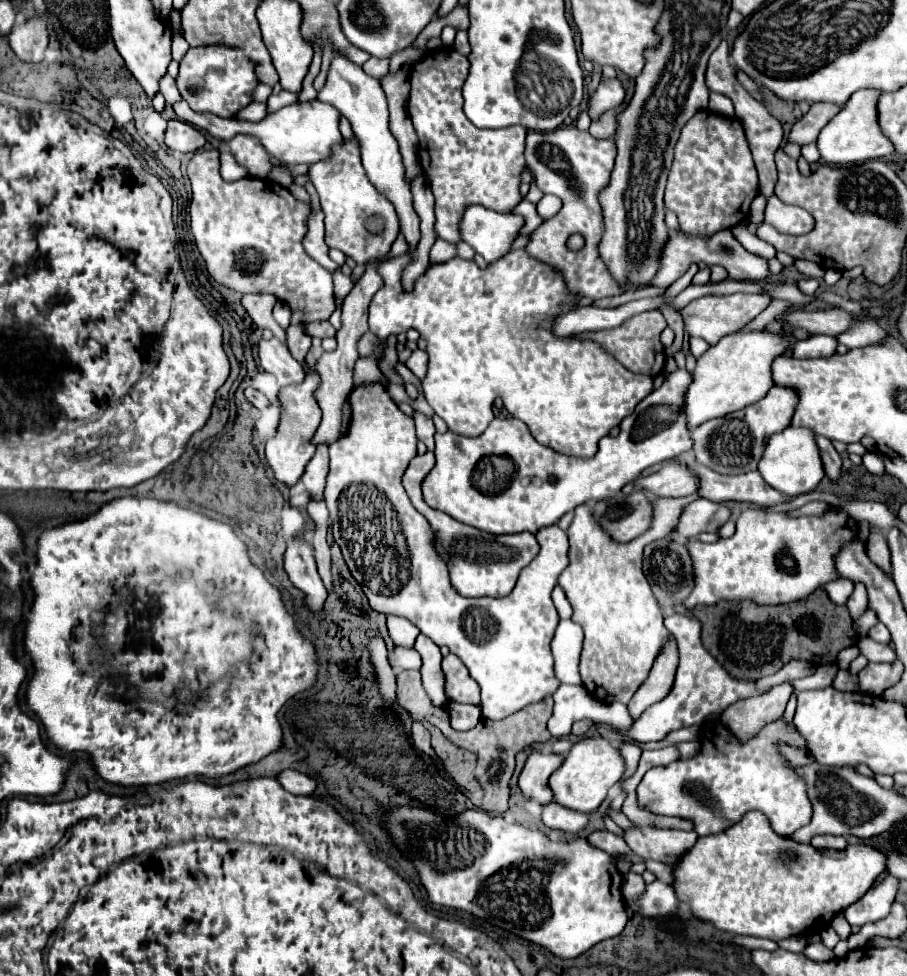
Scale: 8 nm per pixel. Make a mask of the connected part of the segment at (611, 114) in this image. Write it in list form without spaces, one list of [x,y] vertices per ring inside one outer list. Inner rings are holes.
[[[608,110],[606,114],[600,116],[598,122],[590,124],[590,134],[598,140],[612,138],[616,132],[616,110]]]

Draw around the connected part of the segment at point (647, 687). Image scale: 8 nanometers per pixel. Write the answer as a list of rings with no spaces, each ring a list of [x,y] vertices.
[[[672,640],[658,654],[648,680],[636,690],[636,694],[628,704],[628,712],[634,720],[638,720],[646,708],[656,704],[656,700],[664,700],[664,696],[668,696],[674,684],[676,668],[678,668],[678,648],[676,642]]]

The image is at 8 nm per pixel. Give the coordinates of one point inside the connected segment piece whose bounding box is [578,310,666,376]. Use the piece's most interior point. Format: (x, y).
(633, 344)

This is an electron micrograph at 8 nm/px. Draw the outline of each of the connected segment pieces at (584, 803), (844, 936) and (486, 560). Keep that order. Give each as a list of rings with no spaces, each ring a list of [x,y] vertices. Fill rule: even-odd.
[[[584,738],[572,746],[562,766],[550,776],[550,788],[554,792],[554,800],[564,804],[564,808],[574,808],[576,812],[594,812],[606,798],[606,792],[612,784],[616,784],[626,766],[622,756],[614,746],[610,746],[604,738]]]
[[[836,916],[831,922],[831,927],[837,932],[841,940],[847,940],[852,933],[851,926],[844,917]]]
[[[428,450],[426,454],[418,454],[416,458],[410,460],[404,476],[402,476],[402,486],[406,488],[406,494],[412,502],[412,506],[428,520],[430,528],[434,530],[436,538],[436,552],[438,556],[446,562],[448,566],[448,574],[450,574],[450,582],[456,588],[456,592],[460,596],[466,598],[476,598],[476,596],[508,596],[518,580],[518,574],[524,566],[528,566],[534,556],[538,554],[538,542],[534,538],[534,534],[530,532],[522,532],[522,534],[504,534],[504,536],[494,536],[494,534],[486,534],[478,528],[466,526],[454,518],[450,518],[448,514],[430,508],[428,504],[424,504],[422,498],[422,490],[420,484],[424,480],[424,476],[432,470],[434,466],[434,454]]]

